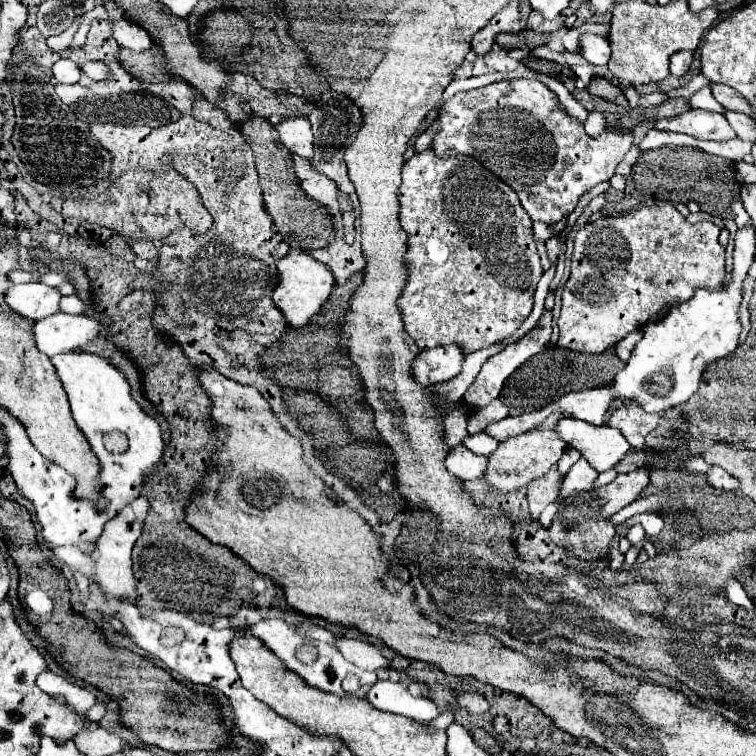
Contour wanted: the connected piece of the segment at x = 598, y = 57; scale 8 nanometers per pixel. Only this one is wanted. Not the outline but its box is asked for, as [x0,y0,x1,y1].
[581,34,611,64]

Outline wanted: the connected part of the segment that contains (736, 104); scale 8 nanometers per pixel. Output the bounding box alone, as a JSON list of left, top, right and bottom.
[711,84,753,116]

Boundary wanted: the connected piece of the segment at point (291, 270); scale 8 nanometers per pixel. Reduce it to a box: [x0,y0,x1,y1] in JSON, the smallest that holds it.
[273,252,335,328]

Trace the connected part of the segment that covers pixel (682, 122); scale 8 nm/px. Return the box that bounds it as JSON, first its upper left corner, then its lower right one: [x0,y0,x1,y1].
[653,110,735,142]

